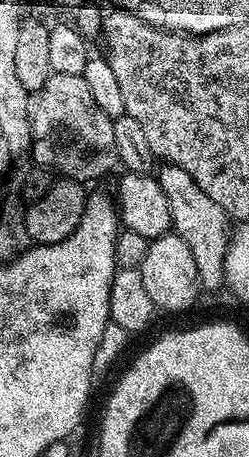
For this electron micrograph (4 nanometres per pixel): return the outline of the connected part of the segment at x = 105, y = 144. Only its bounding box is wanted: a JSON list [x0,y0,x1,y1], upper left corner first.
[30,73,119,184]

